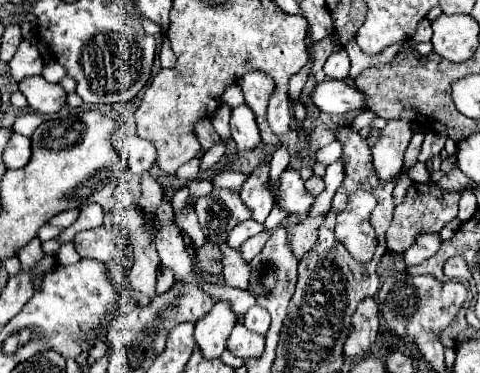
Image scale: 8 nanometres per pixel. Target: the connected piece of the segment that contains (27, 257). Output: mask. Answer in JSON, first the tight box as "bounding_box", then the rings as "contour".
{"bounding_box":[17,237,43,271],"contour":[[[35,237],[33,241],[29,241],[29,245],[25,245],[25,249],[21,249],[21,253],[17,253],[19,261],[21,261],[21,267],[27,271],[31,269],[41,257],[43,257],[43,251],[41,251],[41,243],[39,239]]]}

